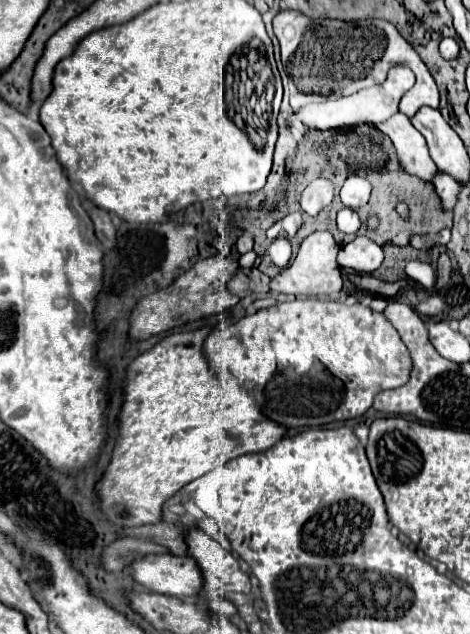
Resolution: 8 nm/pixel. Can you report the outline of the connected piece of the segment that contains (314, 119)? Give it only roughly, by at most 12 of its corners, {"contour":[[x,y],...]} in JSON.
{"contour":[[394,66],[382,86],[300,108],[310,128],[380,124],[416,82]]}

